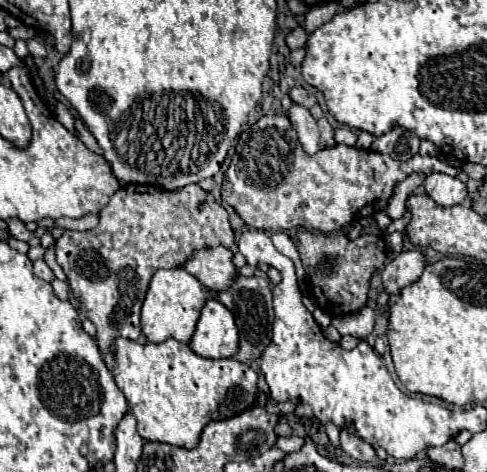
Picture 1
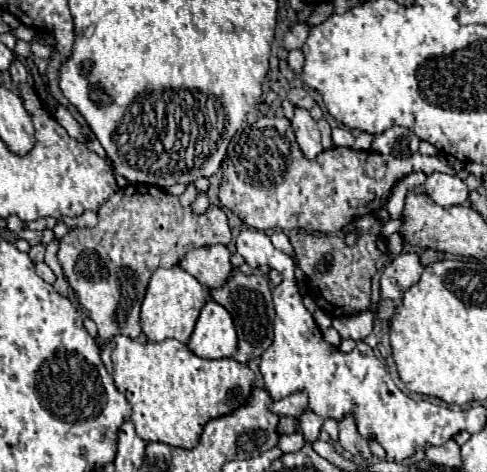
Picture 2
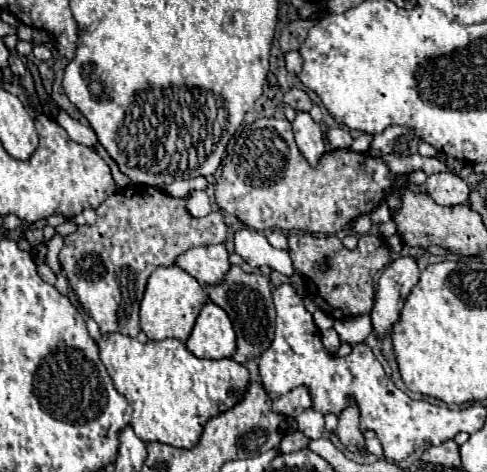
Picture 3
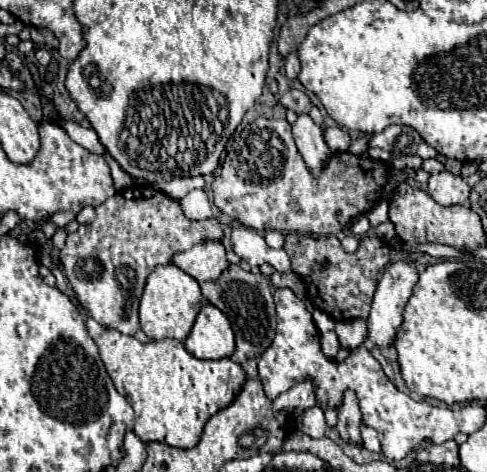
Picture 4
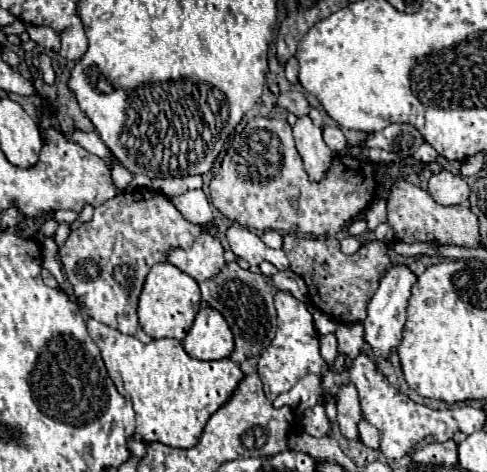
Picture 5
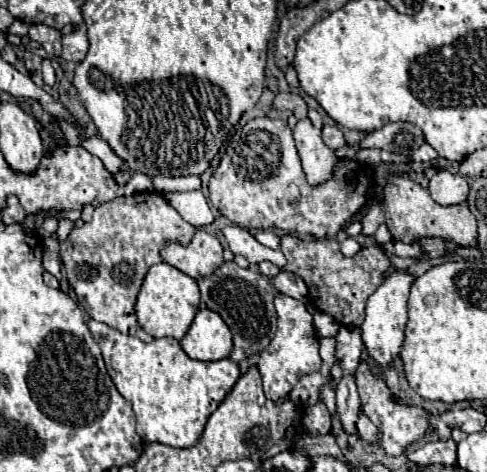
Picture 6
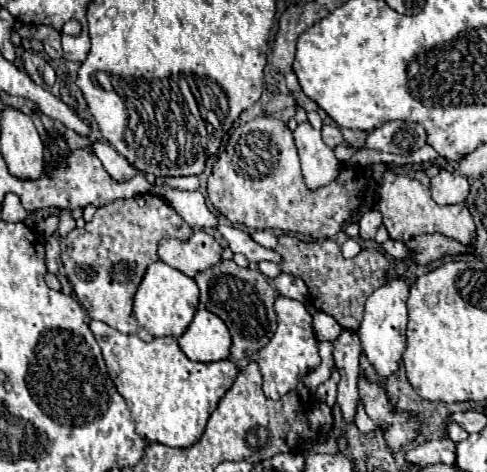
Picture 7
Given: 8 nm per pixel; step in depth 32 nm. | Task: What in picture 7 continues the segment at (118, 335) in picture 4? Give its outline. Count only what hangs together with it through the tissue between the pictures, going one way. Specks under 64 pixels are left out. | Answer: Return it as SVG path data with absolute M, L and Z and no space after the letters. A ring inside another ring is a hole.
M98 320L90 322L90 330L102 348L116 390L130 408L132 420L136 422L136 434L146 442L178 448L188 448L198 442L218 400L238 376L236 364L232 360L208 364L192 362L180 350L176 338L154 338L152 342L144 342L136 334L122 334Z

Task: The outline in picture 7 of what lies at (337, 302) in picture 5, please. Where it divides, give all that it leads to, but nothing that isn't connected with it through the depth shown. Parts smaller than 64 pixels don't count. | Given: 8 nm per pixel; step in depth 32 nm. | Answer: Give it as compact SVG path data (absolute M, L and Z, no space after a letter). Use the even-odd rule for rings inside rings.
M282 234L278 236L278 246L274 248L282 256L280 270L292 276L298 276L306 282L310 300L316 310L330 314L344 330L356 332L360 328L360 320L364 314L364 304L368 296L388 282L388 260L374 248L362 250L356 258L346 260L340 252L336 240L320 240L320 242L302 242L294 236Z

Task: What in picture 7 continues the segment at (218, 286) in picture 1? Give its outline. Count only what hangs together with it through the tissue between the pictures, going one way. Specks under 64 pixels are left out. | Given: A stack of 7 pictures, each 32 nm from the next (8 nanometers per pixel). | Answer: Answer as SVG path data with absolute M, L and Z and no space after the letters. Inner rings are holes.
M198 230L188 240L164 238L158 244L158 258L186 276L208 270L220 262L222 246L206 232Z

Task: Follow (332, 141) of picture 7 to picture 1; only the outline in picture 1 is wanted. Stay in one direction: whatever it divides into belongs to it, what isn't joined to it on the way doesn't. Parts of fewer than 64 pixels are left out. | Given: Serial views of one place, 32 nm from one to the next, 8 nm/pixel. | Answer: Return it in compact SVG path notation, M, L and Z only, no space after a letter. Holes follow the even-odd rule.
M336 128L334 130L334 140L336 140L336 144L354 146L356 144L356 134L350 128Z

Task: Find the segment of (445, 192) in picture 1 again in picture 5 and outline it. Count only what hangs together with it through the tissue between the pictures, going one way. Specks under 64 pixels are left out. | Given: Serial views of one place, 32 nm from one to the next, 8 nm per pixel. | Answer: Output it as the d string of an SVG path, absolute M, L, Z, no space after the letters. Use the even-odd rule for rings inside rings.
M442 170L434 174L428 180L428 192L430 196L442 204L442 206L452 206L452 204L462 204L468 200L470 188L460 174L452 174L448 170Z

